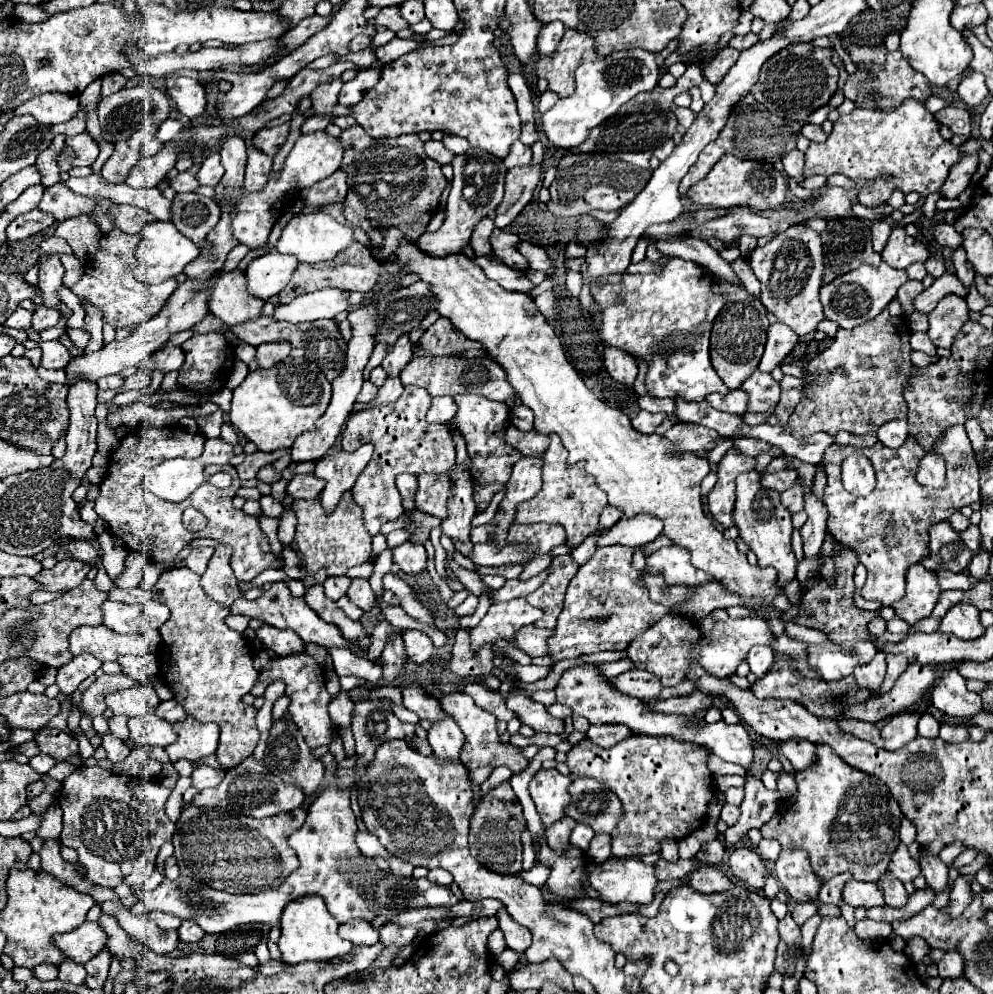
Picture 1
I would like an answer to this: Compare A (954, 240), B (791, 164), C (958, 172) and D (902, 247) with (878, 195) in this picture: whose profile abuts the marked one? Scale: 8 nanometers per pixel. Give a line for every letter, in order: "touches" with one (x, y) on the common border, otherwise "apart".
A: apart
B: touches (803, 166)
C: touches (948, 173)
D: apart

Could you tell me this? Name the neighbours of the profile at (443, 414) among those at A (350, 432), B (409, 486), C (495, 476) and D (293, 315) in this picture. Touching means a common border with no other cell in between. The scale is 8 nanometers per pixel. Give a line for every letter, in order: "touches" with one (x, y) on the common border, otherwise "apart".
A: touches (433, 422)
B: apart
C: touches (456, 410)
D: apart

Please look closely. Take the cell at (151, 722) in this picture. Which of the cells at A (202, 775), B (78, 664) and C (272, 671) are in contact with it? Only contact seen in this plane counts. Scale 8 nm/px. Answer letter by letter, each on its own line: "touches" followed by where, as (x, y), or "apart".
A: apart
B: apart
C: apart

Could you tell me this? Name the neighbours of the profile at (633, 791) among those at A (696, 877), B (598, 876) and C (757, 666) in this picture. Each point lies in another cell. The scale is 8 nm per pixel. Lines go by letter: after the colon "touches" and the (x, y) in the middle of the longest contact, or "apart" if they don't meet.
A: apart
B: touches (625, 857)
C: apart

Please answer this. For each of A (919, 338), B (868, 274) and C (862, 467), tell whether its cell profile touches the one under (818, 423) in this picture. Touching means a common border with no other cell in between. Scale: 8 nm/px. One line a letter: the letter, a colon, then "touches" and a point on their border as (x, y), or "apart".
A: touches (909, 341)
B: touches (863, 323)
C: apart

